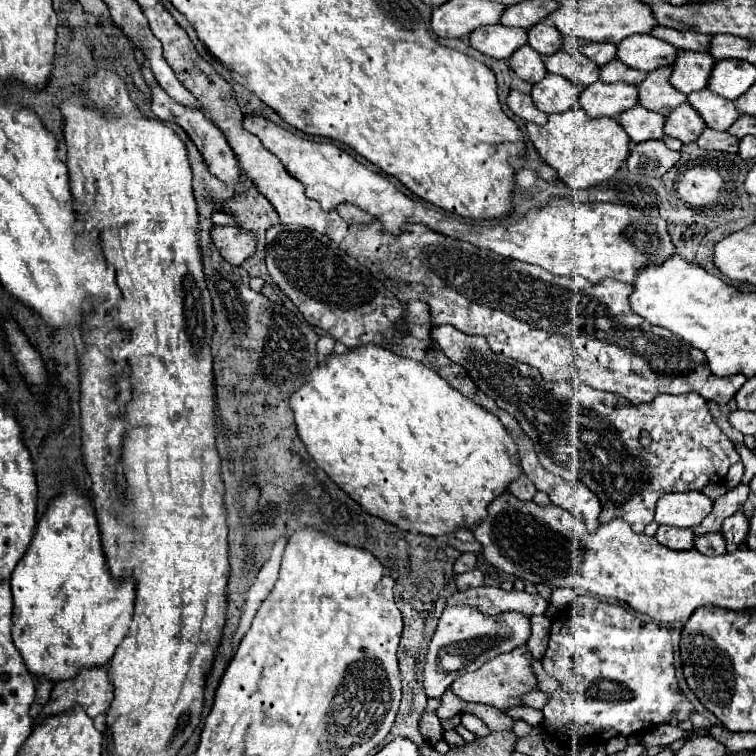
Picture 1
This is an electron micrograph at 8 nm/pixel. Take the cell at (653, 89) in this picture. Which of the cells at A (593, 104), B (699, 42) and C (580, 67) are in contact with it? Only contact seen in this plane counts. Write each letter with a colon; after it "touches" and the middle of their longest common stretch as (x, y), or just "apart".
A: touches (637, 94)
B: apart
C: apart

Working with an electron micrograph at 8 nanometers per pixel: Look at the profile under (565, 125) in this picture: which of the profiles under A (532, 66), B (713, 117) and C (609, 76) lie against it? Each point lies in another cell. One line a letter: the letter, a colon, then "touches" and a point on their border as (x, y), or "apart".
A: apart
B: apart
C: apart

